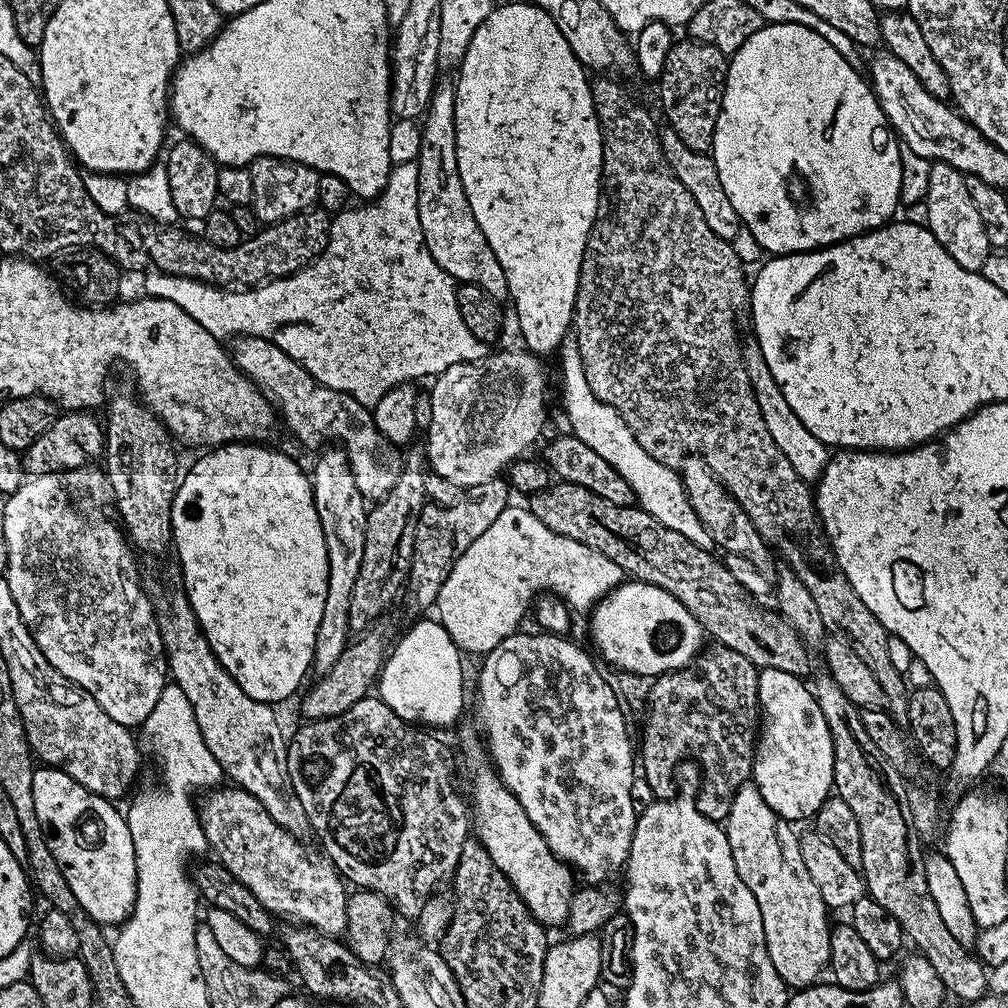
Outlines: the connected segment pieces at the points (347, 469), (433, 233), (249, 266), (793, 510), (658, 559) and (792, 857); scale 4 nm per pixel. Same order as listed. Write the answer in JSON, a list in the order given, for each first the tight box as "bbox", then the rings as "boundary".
[{"bbox":[311,446,368,674],"boundary":[[[328,446],[316,460],[316,473],[311,473],[312,497],[318,510],[318,522],[322,526],[322,538],[326,538],[326,558],[328,559],[328,581],[326,582],[326,602],[322,606],[322,622],[318,622],[318,638],[314,638],[314,658],[312,668],[326,674],[344,649],[350,643],[350,597],[358,570],[362,566],[362,550],[366,547],[366,518],[368,508],[363,494],[354,482],[348,455],[339,446]]]},{"bbox":[414,79,508,302],"boundary":[[[441,79],[432,91],[432,100],[422,120],[422,146],[414,161],[418,166],[418,218],[422,222],[422,238],[434,262],[449,272],[453,280],[460,284],[482,286],[490,298],[504,302],[508,300],[506,274],[502,274],[502,266],[498,266],[498,258],[494,258],[494,250],[490,250],[490,242],[486,242],[482,226],[478,226],[474,219],[474,210],[470,210],[470,202],[458,174],[455,105],[455,83],[451,79]]]},{"bbox":[140,206,332,286],"boundary":[[[313,206],[282,222],[261,227],[256,235],[241,239],[240,244],[233,248],[216,248],[199,235],[184,236],[180,226],[146,224],[140,244],[152,259],[151,267],[155,271],[200,280],[203,284],[259,286],[281,276],[292,276],[319,260],[328,245],[332,216],[323,208]]]},{"bbox":[574,74,910,722],"boundary":[[[600,74],[591,81],[592,101],[596,117],[600,123],[602,134],[602,195],[600,198],[600,209],[596,212],[596,220],[592,223],[592,229],[586,242],[586,250],[582,254],[582,266],[578,278],[578,294],[576,295],[576,311],[574,313],[574,341],[577,344],[578,354],[581,356],[582,369],[585,370],[586,382],[590,390],[603,404],[608,404],[626,422],[626,426],[634,434],[638,446],[650,454],[650,458],[661,460],[667,468],[679,469],[690,454],[695,454],[704,461],[704,465],[712,471],[712,475],[720,481],[723,489],[728,495],[738,501],[742,510],[754,522],[758,534],[762,534],[764,541],[768,543],[769,549],[780,551],[779,559],[788,567],[810,590],[811,597],[818,605],[818,615],[824,623],[825,633],[836,638],[843,638],[850,646],[854,646],[854,654],[870,666],[874,678],[878,680],[878,686],[882,686],[882,694],[886,701],[886,711],[897,722],[908,719],[908,693],[910,691],[909,681],[905,673],[894,670],[890,662],[890,650],[888,649],[887,630],[866,610],[866,602],[854,594],[854,586],[842,574],[842,570],[836,565],[836,556],[832,552],[832,545],[828,543],[824,535],[824,528],[820,525],[820,516],[816,512],[816,501],[813,489],[790,466],[790,462],[778,446],[774,446],[774,438],[770,438],[770,430],[766,430],[766,421],[762,419],[762,410],[758,410],[758,398],[754,398],[754,390],[750,386],[750,378],[744,369],[744,358],[742,355],[742,332],[736,329],[736,308],[749,303],[750,288],[744,284],[744,268],[740,265],[740,256],[732,249],[733,245],[727,240],[718,238],[710,226],[706,226],[706,218],[702,218],[702,210],[698,210],[698,202],[690,195],[690,190],[678,182],[678,178],[670,170],[670,166],[664,160],[664,151],[660,149],[660,137],[656,120],[623,88],[619,79],[608,74]]]},{"bbox":[527,482,809,677],"boundary":[[[563,482],[553,483],[543,492],[533,492],[527,500],[528,511],[542,522],[542,526],[550,526],[554,534],[574,538],[574,542],[582,542],[582,546],[590,546],[590,550],[606,554],[606,558],[610,558],[610,562],[617,564],[631,579],[653,584],[674,594],[674,598],[678,598],[678,602],[694,614],[701,628],[715,643],[738,650],[738,654],[742,654],[742,658],[750,658],[757,669],[786,670],[799,677],[809,671],[809,649],[783,616],[775,611],[759,612],[744,588],[734,582],[734,574],[726,570],[723,559],[715,560],[709,549],[694,546],[694,542],[682,538],[678,530],[662,526],[662,522],[658,522],[658,518],[651,516],[645,508],[606,502],[606,498],[598,498],[598,494],[586,490],[586,486]]]},{"bbox":[726,784,830,989],"boundary":[[[741,784],[732,799],[726,831],[734,866],[750,886],[750,894],[762,910],[762,930],[766,934],[766,950],[778,978],[789,989],[809,987],[821,979],[820,968],[828,968],[830,958],[830,909],[822,902],[806,862],[802,862],[800,836],[789,821],[782,819],[762,798],[755,784]]]}]

